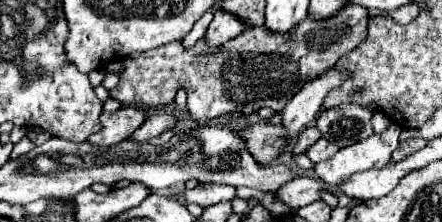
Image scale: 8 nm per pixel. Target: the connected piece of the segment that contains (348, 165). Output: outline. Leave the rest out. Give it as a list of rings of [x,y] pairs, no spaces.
[[[390,124],[384,132],[372,134],[358,144],[346,146],[338,150],[330,160],[318,162],[314,172],[328,184],[340,184],[354,172],[368,170],[368,168],[382,168],[390,162],[392,152],[398,148],[402,128],[398,124]]]

